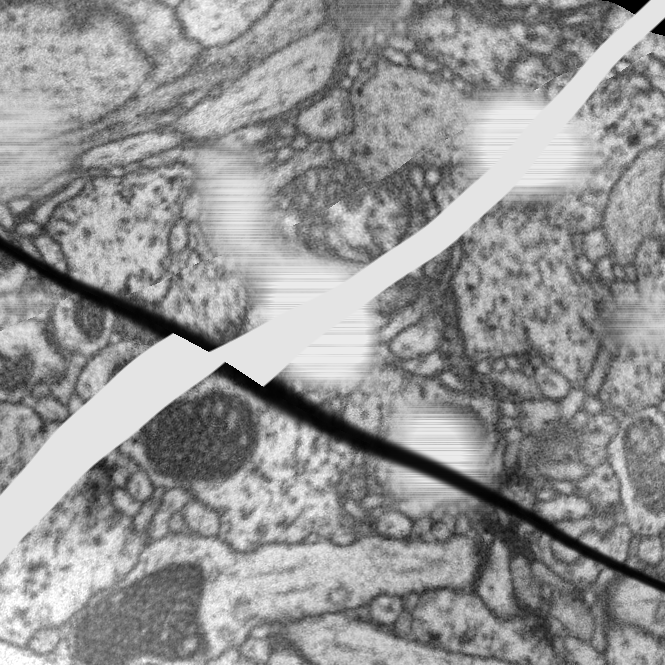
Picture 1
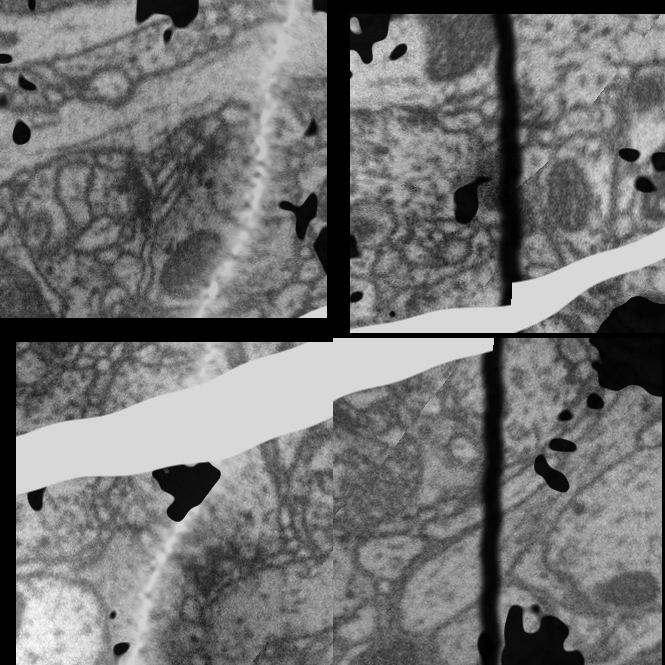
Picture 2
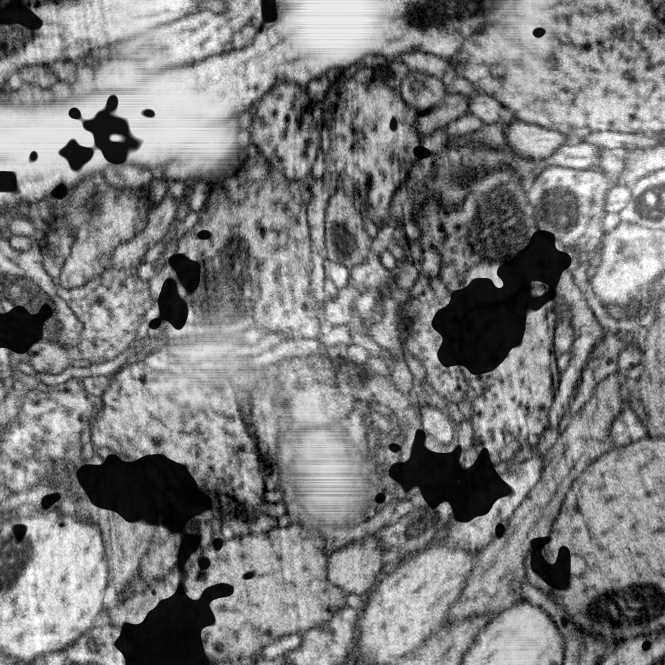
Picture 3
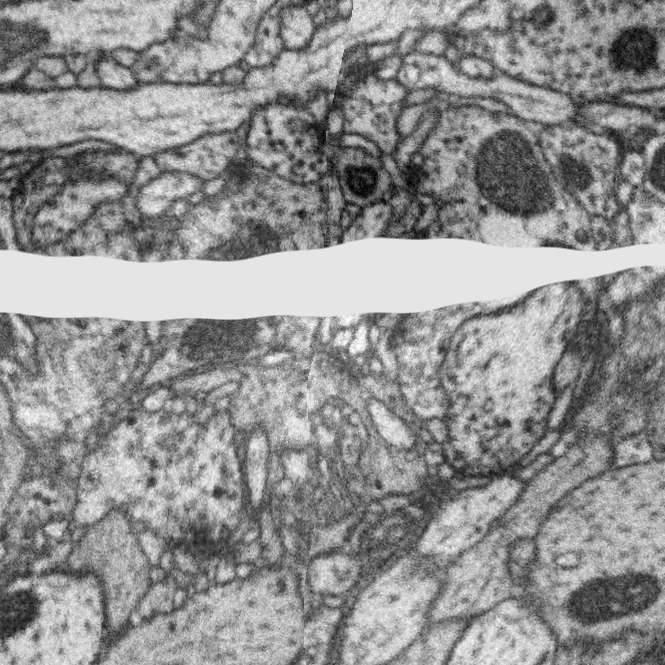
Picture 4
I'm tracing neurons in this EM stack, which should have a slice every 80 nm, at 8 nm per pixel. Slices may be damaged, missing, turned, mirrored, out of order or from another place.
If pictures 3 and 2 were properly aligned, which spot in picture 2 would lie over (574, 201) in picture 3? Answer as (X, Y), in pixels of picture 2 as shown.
(586, 186)

